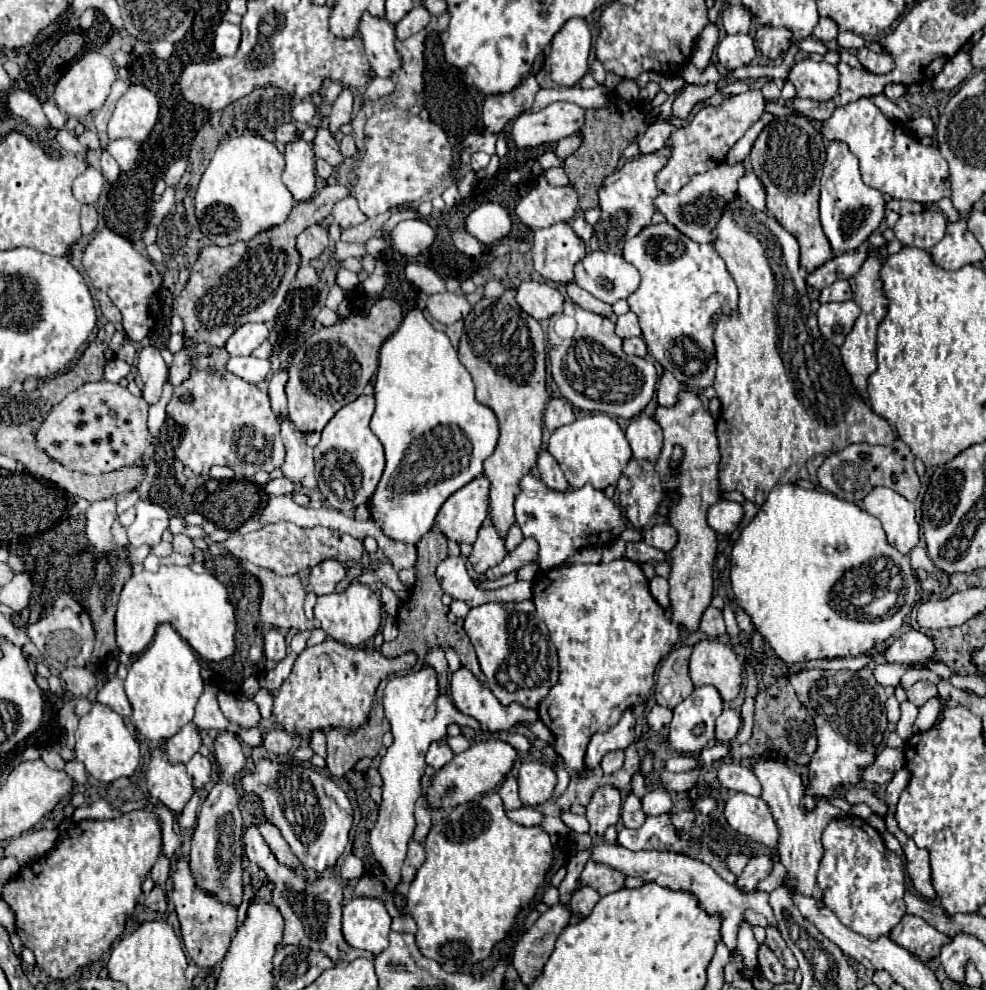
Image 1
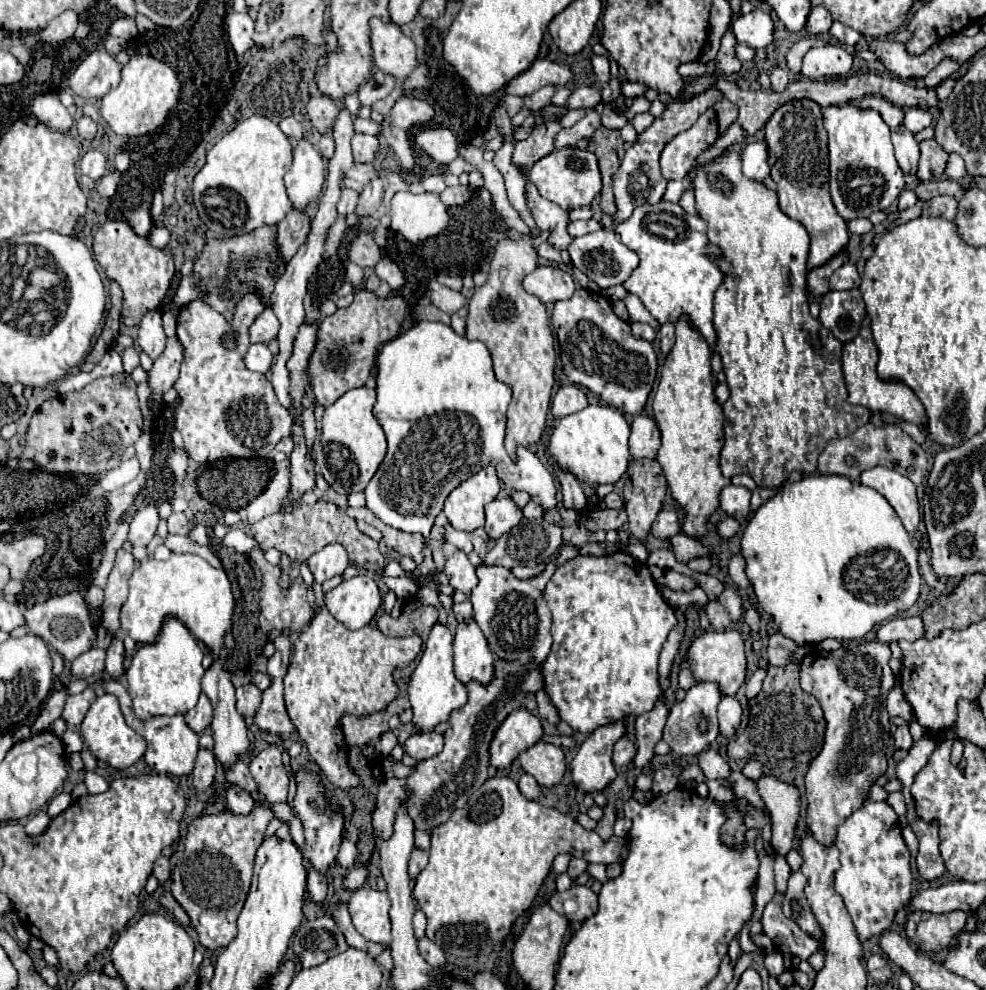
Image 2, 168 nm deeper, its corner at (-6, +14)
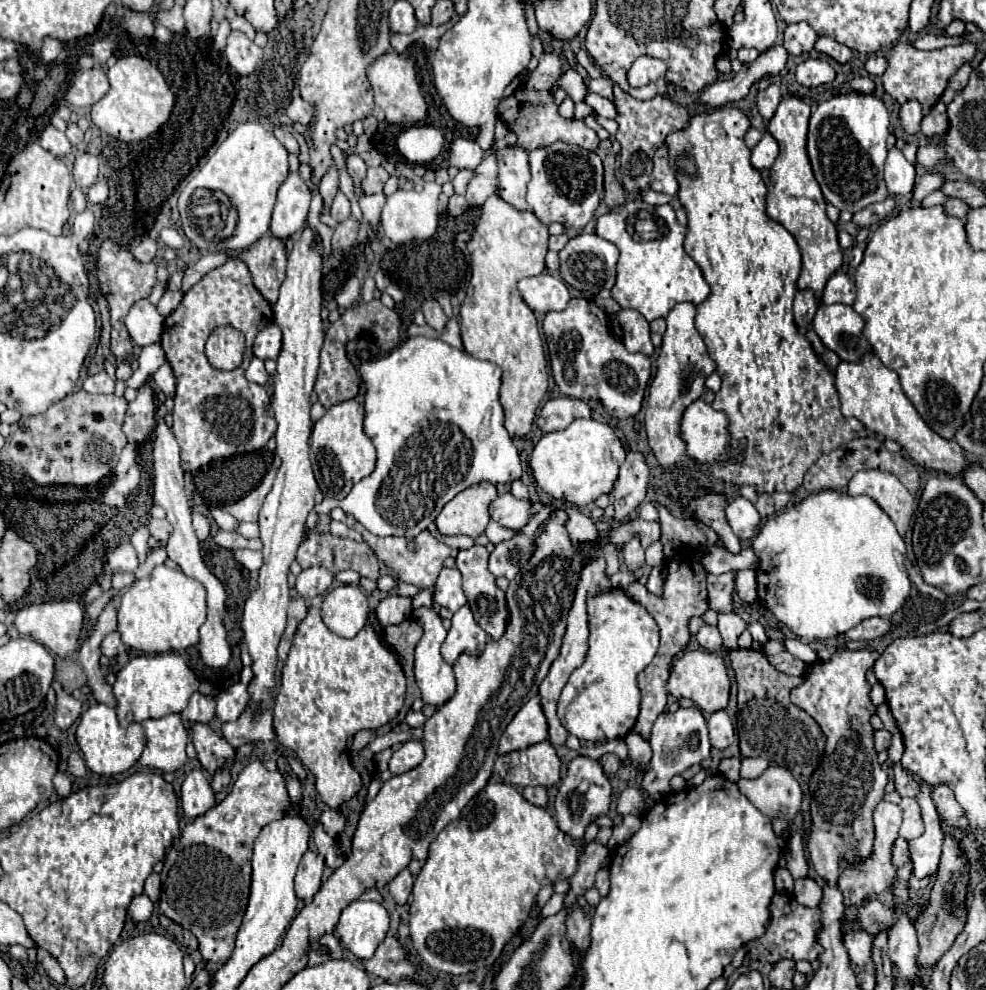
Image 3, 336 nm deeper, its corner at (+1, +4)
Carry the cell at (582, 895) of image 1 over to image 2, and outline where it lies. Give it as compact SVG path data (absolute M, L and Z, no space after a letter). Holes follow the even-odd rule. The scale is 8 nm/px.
M572 885L564 893L552 893L550 907L556 913L564 913L570 921L584 921L598 909L598 897L588 885Z

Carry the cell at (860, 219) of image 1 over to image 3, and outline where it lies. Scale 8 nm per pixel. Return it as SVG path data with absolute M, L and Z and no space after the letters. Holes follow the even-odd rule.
M837 93L817 105L809 119L807 153L813 175L829 203L833 203L837 209L857 213L861 207L877 203L889 195L883 181L887 137L889 113L885 103L873 93Z

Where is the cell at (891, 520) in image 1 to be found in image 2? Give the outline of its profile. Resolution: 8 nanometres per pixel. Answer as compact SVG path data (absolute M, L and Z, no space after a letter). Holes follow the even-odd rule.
M874 467L874 469L864 471L860 475L860 481L862 481L862 485L872 487L880 495L886 497L886 501L894 507L896 515L900 517L900 521L908 533L918 529L921 522L920 507L918 507L916 487L908 477L904 477L892 469Z

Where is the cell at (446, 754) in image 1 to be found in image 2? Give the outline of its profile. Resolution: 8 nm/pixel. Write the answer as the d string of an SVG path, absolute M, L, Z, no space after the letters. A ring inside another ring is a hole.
M436 731L424 733L424 735L412 735L406 739L404 749L406 753L410 753L414 759L430 759L434 755L438 755L442 751L444 745L444 737Z

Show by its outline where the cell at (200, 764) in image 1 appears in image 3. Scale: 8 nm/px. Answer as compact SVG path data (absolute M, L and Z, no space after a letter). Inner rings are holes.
M193 769L181 787L181 807L185 817L195 819L207 813L215 805L215 791L211 789L205 773L201 769Z

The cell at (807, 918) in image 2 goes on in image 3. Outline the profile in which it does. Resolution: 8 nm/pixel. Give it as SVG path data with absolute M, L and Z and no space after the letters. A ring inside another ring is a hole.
M811 877L797 879L793 893L795 893L795 899L799 903L821 903L821 899L823 899L823 889Z

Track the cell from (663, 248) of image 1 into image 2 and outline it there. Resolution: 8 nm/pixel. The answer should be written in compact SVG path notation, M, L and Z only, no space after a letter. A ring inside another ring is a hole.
M660 201L658 205L638 207L632 213L632 217L628 221L620 223L614 231L616 231L616 237L626 247L636 251L640 257L640 265L634 269L632 277L628 281L624 281L624 287L630 293L640 297L644 307L652 313L652 317L660 325L664 325L668 321L678 323L684 317L702 335L702 339L710 345L712 373L716 375L718 371L722 371L722 359L716 351L716 331L712 327L712 301L714 301L716 289L724 281L724 273L716 265L714 257L722 259L724 255L722 255L720 247L714 247L712 243L708 243L706 223L696 215L684 213L684 209L680 205ZM660 213L672 213L674 223L668 225L672 229L670 239L668 239L668 235L654 235L648 229L646 221Z

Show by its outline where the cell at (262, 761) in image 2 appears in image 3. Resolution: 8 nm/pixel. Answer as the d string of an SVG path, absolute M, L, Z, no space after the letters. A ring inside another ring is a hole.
M251 761L245 765L245 769L239 773L237 781L233 783L233 789L229 795L211 807L205 815L197 817L195 821L187 823L183 829L177 847L171 849L171 855L165 859L165 867L161 873L161 901L159 911L169 917L171 921L179 923L183 929L191 931L199 939L199 951L203 959L225 963L235 947L235 935L241 927L241 919L247 909L247 887L251 887L251 855L253 855L253 843L265 827L265 823L271 823L277 819L277 815L283 815L289 805L289 795L285 789L285 781L279 771L267 771L261 761Z

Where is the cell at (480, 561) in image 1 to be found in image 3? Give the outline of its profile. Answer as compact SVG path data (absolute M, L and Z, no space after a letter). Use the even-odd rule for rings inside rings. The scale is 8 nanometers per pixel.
M511 493L499 495L489 507L491 519L513 531L519 531L529 523L529 519L533 517L529 509L531 509L529 499L517 499Z

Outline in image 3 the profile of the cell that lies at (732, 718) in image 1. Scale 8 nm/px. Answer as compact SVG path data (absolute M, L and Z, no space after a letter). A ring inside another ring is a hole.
M725 711L711 713L711 717L707 719L707 727L709 727L709 739L711 739L713 747L725 749L733 743L735 729L733 729L733 723Z

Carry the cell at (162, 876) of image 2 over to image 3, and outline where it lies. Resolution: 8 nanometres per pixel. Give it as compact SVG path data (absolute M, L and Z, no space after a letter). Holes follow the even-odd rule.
M151 873L145 881L145 893L149 895L151 901L157 901L159 899L159 893L161 893L161 881L159 881L159 875L157 873Z

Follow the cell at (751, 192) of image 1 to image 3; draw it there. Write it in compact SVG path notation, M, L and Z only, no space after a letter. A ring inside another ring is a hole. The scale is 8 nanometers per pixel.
M765 131L759 145L751 151L751 165L755 169L767 169L773 165L777 155L779 155L779 145L777 145L775 137L769 131Z

